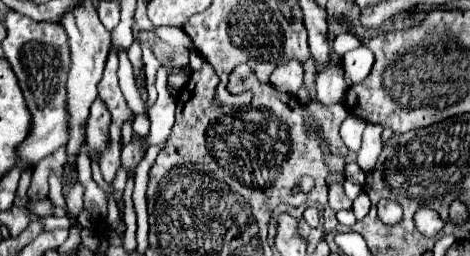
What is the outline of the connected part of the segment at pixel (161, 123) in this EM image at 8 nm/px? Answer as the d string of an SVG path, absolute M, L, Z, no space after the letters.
M162 66L156 75L156 89L158 97L156 103L150 107L150 121L152 121L152 127L150 127L149 135L146 139L142 139L142 142L146 143L147 148L164 142L170 135L170 129L174 125L174 99L170 97L170 93L166 91L166 84L168 75L171 71L178 71L178 69L187 69L188 66L181 68L172 68L170 66Z

